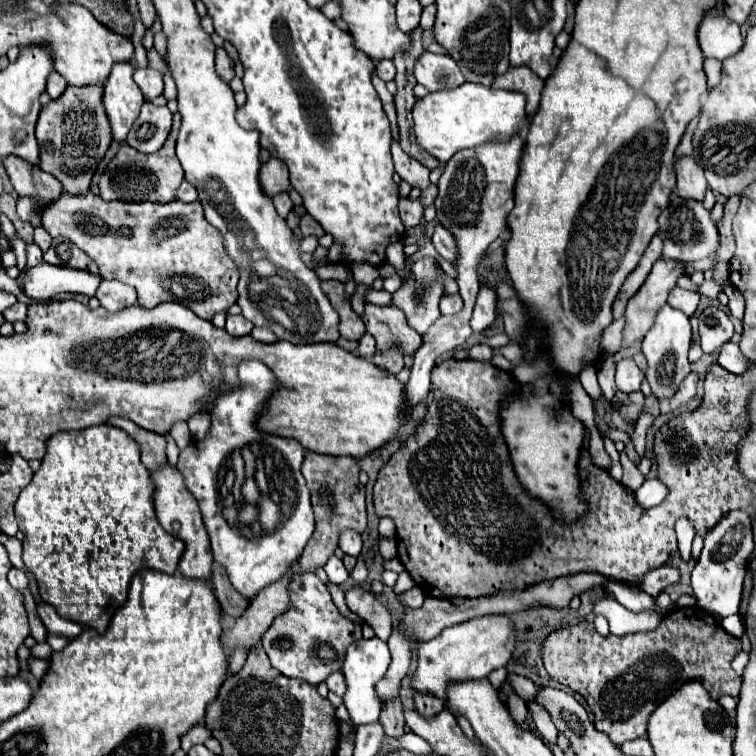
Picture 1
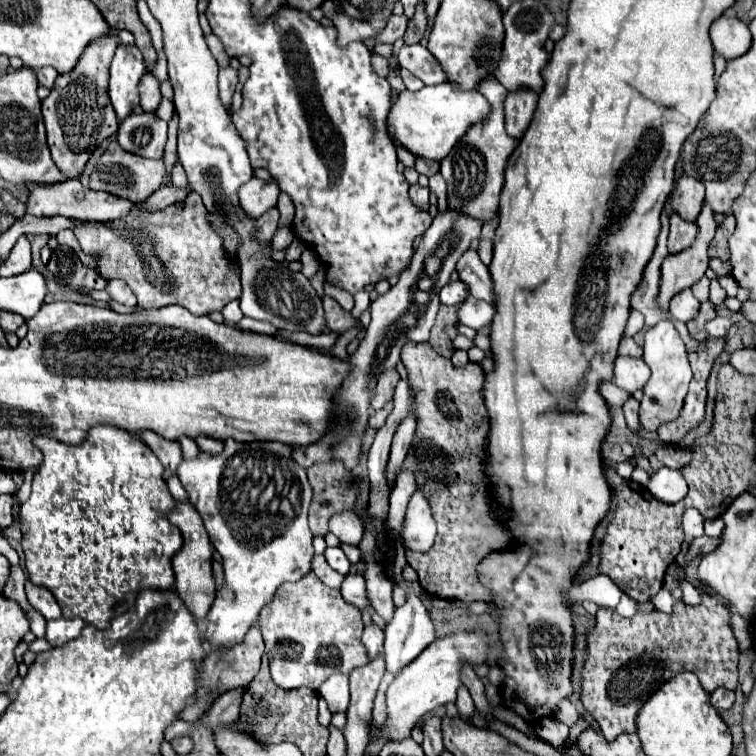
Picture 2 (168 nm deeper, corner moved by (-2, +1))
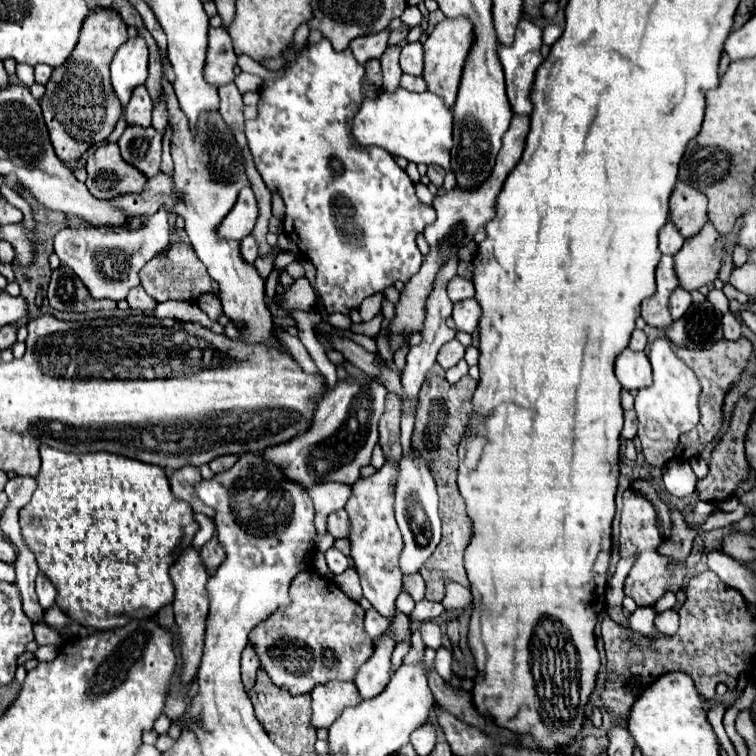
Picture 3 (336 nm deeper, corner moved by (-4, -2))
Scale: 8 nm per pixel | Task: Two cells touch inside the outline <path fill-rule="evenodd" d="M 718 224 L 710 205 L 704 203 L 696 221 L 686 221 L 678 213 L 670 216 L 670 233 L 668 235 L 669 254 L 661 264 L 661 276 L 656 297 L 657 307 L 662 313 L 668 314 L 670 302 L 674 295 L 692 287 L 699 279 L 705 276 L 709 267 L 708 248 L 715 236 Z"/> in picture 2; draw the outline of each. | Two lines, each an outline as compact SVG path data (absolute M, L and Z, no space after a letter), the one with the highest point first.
M704 203L703 207L697 216L698 235L695 244L689 249L684 249L677 254L668 254L661 264L661 276L656 297L657 307L662 313L668 314L670 302L674 295L685 289L692 287L699 279L705 276L705 272L709 267L708 248L711 247L711 242L715 236L718 224L715 222L715 214L710 205Z
M678 213L670 216L670 233L668 235L669 254L677 254L695 244L698 235L696 221L686 221Z

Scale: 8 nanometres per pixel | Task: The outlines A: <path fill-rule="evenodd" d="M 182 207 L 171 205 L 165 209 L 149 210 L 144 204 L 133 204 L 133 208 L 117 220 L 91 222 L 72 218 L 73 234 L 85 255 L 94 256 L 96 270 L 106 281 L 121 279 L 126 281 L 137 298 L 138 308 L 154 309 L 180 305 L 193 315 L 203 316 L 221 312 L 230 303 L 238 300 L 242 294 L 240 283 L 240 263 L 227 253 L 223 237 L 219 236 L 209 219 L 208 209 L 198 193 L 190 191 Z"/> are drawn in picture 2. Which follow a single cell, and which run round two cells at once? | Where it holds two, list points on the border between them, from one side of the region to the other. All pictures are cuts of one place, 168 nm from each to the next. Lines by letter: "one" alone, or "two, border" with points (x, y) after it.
A: one

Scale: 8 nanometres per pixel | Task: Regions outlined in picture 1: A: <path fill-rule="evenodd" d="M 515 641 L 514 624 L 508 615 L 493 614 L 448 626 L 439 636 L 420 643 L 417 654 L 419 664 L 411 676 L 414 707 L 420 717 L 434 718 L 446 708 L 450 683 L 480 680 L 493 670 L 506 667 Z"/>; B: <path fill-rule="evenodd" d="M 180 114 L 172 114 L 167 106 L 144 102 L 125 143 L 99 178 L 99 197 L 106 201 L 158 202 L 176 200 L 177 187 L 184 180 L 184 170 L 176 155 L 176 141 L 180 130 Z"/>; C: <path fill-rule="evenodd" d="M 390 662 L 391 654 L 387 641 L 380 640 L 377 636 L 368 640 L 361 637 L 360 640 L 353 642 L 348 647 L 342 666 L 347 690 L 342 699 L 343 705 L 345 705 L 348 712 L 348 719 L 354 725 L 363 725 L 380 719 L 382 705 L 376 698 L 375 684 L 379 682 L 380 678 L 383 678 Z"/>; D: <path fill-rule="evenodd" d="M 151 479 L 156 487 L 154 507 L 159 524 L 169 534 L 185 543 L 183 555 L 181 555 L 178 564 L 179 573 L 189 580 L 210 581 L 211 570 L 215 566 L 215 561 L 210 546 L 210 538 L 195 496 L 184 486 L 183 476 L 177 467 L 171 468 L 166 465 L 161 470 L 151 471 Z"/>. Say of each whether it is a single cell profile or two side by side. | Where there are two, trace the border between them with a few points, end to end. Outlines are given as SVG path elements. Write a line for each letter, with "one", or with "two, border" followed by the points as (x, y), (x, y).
A: two, border (414, 694), (430, 694), (445, 703)
B: two, border (172, 114), (170, 129), (159, 149), (143, 153), (125, 143)
C: one
D: one

